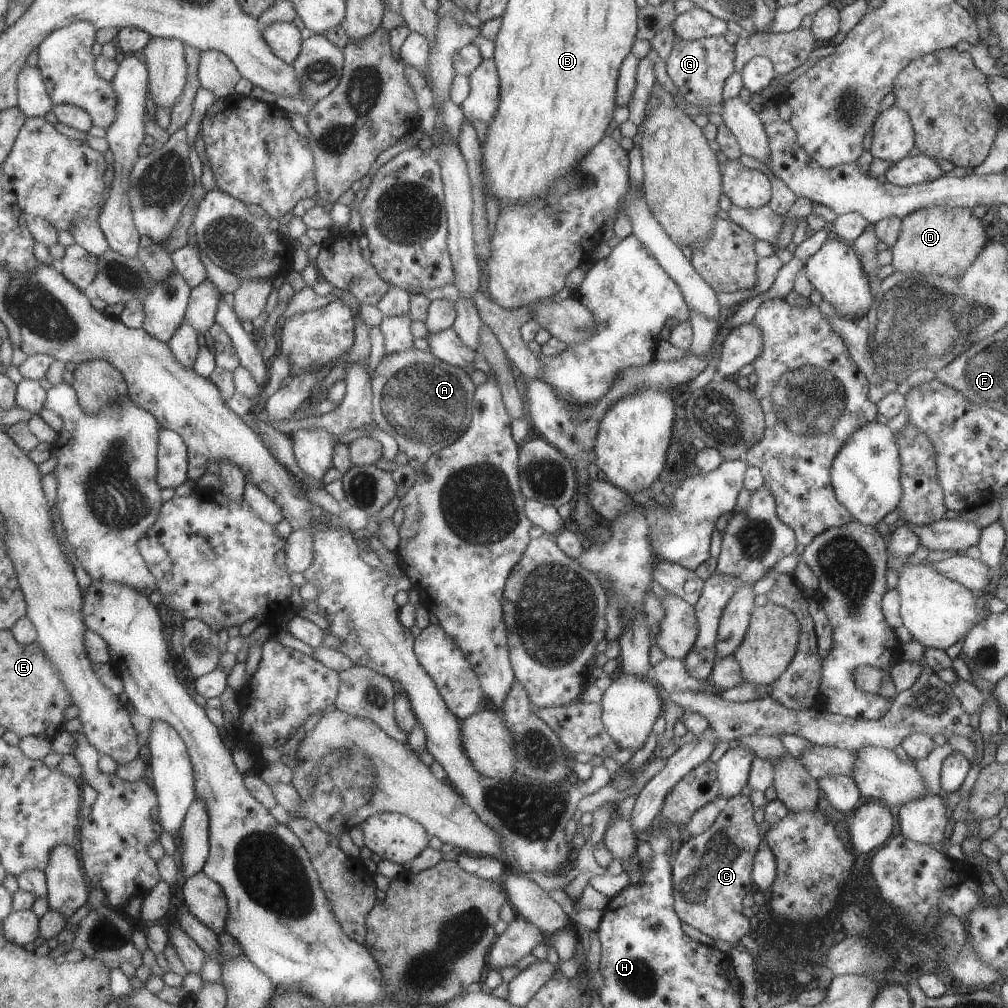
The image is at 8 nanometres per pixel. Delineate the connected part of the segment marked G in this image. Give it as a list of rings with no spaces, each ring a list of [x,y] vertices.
[[[723,35],[681,40],[674,36],[673,48],[665,60],[666,72],[680,92],[684,103],[697,108],[722,103],[721,92],[725,80],[734,72],[733,45],[727,44]]]

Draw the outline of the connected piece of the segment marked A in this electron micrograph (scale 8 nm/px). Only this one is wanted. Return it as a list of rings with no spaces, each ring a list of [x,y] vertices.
[[[413,346],[409,350],[383,356],[371,374],[373,422],[383,432],[393,436],[398,451],[405,454],[409,466],[416,474],[421,474],[421,466],[433,452],[455,442],[467,429],[467,424],[471,420],[470,411],[475,390],[470,376],[461,368],[438,360],[427,348],[417,350]]]

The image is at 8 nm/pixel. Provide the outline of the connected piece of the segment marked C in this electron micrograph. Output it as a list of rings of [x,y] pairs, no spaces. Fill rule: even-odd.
[[[735,795],[721,803],[713,824],[699,835],[685,837],[671,864],[673,912],[679,921],[697,929],[713,941],[722,940],[728,943],[731,948],[735,947],[742,936],[752,932],[748,918],[741,914],[741,902],[744,896],[751,894],[753,890],[753,856],[763,840],[757,830],[758,825],[753,820],[753,813],[753,806],[747,796]]]

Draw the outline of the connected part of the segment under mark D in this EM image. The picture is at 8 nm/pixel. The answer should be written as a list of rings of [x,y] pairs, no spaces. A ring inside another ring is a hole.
[[[927,206],[921,210],[913,210],[911,214],[901,218],[900,222],[900,234],[890,248],[893,255],[890,265],[894,272],[904,275],[917,272],[925,276],[935,274],[957,280],[988,242],[980,220],[971,214],[969,208]]]

